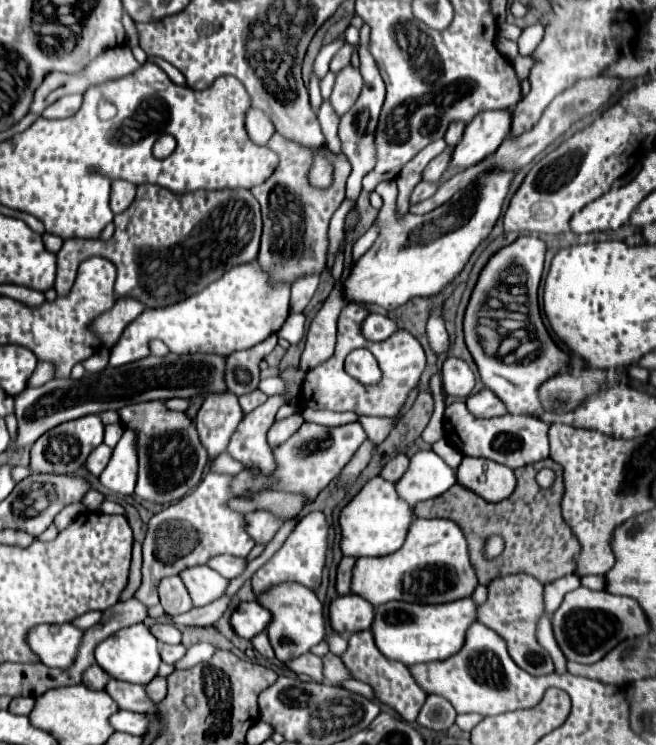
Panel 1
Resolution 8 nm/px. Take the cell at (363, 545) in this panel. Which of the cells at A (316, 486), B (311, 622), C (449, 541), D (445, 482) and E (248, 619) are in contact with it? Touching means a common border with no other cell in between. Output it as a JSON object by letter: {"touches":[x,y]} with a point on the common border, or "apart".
{"A":"apart","B":"apart","C":{"touches":[392,552]},"D":{"touches":[401,496]},"E":"apart"}

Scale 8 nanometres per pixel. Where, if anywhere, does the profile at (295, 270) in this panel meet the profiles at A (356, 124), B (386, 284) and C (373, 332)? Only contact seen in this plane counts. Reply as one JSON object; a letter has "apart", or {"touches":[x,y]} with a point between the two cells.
{"A":{"touches":[349,173]},"B":"apart","C":"apart"}

